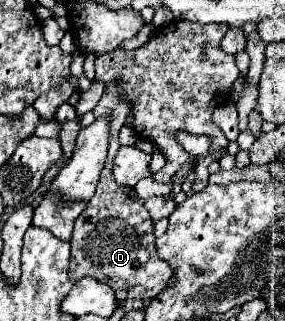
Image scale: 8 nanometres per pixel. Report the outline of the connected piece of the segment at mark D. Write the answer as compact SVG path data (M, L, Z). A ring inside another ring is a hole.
M115 85L105 89L105 95L101 97L101 101L97 103L97 107L93 109L95 117L111 117L111 127L109 127L109 151L107 151L107 159L105 159L105 167L101 171L101 179L97 185L97 191L93 195L93 199L87 203L87 207L83 209L83 213L77 217L75 221L75 229L73 229L73 237L71 237L71 265L69 265L69 279L73 283L77 283L83 277L93 277L101 283L107 283L115 293L117 299L153 299L165 285L167 279L171 277L171 269L165 261L161 261L155 253L155 237L153 237L153 221L143 205L143 201L137 197L137 193L131 187L123 187L119 185L113 175L111 175L111 161L119 149L119 129L125 125L127 113L129 113L129 105L127 101L123 101L119 97L119 89Z

